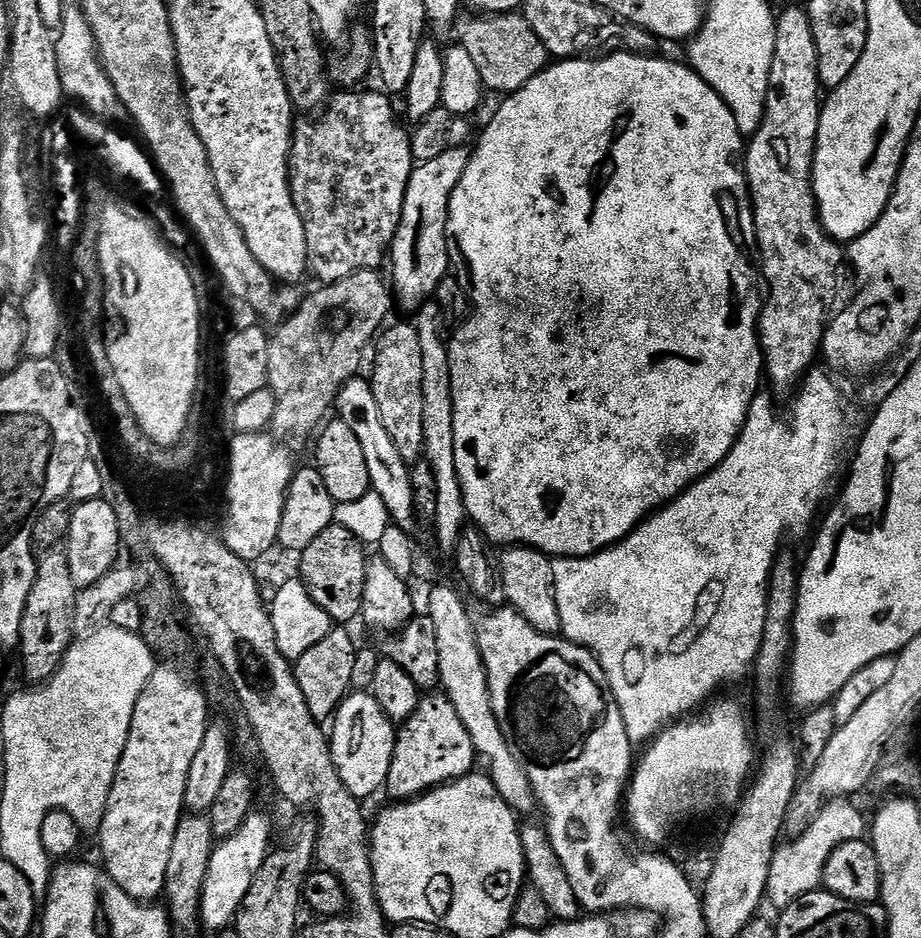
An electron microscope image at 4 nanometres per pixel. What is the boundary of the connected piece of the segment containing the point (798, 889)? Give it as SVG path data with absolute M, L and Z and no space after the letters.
M837 798L828 801L820 814L813 818L812 823L795 837L793 844L785 843L777 847L772 865L770 866L770 878L768 879L769 901L777 904L777 909L783 910L789 904L796 903L796 899L811 892L817 891L824 882L824 867L834 854L838 846L842 846L851 840L863 840L869 831L870 824L858 809L852 805L848 798Z

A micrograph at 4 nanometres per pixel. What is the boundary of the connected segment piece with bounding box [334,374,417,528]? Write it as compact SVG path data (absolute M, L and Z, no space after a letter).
M357 374L344 383L342 390L336 396L334 412L339 420L346 422L346 426L350 426L350 430L354 430L362 451L366 453L366 466L370 470L372 491L380 495L382 502L386 502L389 517L395 523L397 520L402 527L408 528L412 520L417 519L416 510L412 507L410 464L402 458L402 454L398 454L398 446L394 446L394 438L386 434L386 426L378 410L378 398L374 398L371 383L365 377L363 380L362 377L363 375Z

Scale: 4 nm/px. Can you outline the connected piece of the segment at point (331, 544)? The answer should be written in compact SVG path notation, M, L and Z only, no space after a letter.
M333 523L304 552L299 553L299 579L304 581L306 590L326 614L330 614L333 622L348 622L344 620L357 619L362 606L362 594L366 590L366 572L368 570L369 553L366 554L365 545L361 544L350 530L341 524Z

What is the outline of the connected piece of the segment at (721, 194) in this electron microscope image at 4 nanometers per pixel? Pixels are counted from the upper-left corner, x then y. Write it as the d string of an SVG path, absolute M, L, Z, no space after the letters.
M622 51L622 52L613 52L613 53L611 53L611 54L604 54L604 55L601 55L601 56L600 56L600 57L599 57L599 58L573 58L573 59L571 59L571 60L560 60L560 61L559 61L559 62L552 62L552 63L549 63L549 65L548 65L548 67L547 67L547 68L545 68L545 69L544 69L544 71L542 71L542 72L539 72L539 74L538 74L538 75L537 75L537 76L535 76L535 77L534 77L534 78L530 78L530 82L526 82L526 86L522 86L522 90L518 90L518 91L517 91L517 92L513 92L513 93L511 93L511 95L509 95L509 96L508 96L508 97L507 97L507 99L505 99L505 100L508 100L508 101L506 101L506 102L505 102L505 104L504 104L504 105L502 105L502 106L501 106L501 108L500 108L500 109L498 109L498 110L497 110L497 112L496 112L496 113L494 113L494 114L493 114L493 116L492 116L492 121L490 121L490 122L489 122L489 124L488 124L488 125L486 125L486 126L485 126L485 128L484 128L484 133L482 133L482 134L481 134L481 136L480 136L480 141L478 141L478 140L479 140L479 136L478 136L478 139L477 139L477 140L476 140L476 141L475 141L475 144L476 144L476 143L477 143L477 144L476 144L476 149L475 149L475 148L474 148L474 147L473 147L473 148L472 148L472 149L471 149L471 152L470 152L470 155L469 155L469 157L468 157L468 165L467 165L467 166L466 166L466 174L462 174L462 182L458 182L458 186L457 186L457 187L456 187L456 189L455 189L455 190L454 190L454 194L453 194L453 195L452 195L452 197L451 197L451 198L450 198L450 206L449 206L449 207L448 207L448 259L449 259L449 261L450 261L450 264L451 264L451 267L452 267L452 268L453 268L453 269L454 269L454 275L455 275L455 277L456 277L456 279L457 279L457 280L459 280L459 281L460 281L460 283L461 283L461 284L463 284L463 285L465 285L465 286L466 286L466 291L467 291L467 294L468 294L468 298L469 298L469 301L470 301L470 315L469 315L469 316L468 316L468 317L467 317L467 319L465 319L465 321L464 321L464 323L463 323L463 324L461 324L461 325L460 325L460 327L459 327L459 328L457 328L457 329L455 329L455 332L454 332L454 335L453 335L453 336L456 336L456 337L454 337L454 338L453 338L453 340L450 340L450 343L449 343L449 344L448 344L448 357L449 357L449 358L450 358L450 382L451 382L451 383L452 383L452 401L453 401L453 402L454 402L454 466L455 466L455 467L456 467L456 469L457 469L457 470L458 470L458 478L459 478L459 479L460 479L460 485L461 485L461 486L462 486L462 494L463 494L463 495L464 495L464 505L465 505L465 506L466 506L466 510L467 510L467 511L468 511L468 519L469 519L469 521L471 521L471 523L472 523L472 524L473 524L473 525L475 525L475 527L477 527L477 528L479 528L479 529L480 529L480 531L481 531L481 532L483 532L483 534L484 534L484 537L486 537L486 538L487 538L487 539L488 539L488 540L491 540L491 541L492 541L492 543L493 543L493 544L495 544L495 545L497 545L497 546L523 546L523 547L525 547L525 548L536 548L536 549L538 549L538 550L539 550L539 552L543 552L543 553L544 553L544 555L545 555L545 556L547 556L547 557L549 557L549 558L567 558L567 557L569 557L569 556L593 556L593 555L594 555L594 554L595 554L595 553L596 553L596 552L600 552L600 551L602 551L602 549L603 549L603 548L610 548L610 547L612 547L612 545L614 545L614 544L619 544L619 543L620 543L620 541L621 541L621 540L625 540L625 538L627 538L627 536L628 536L628 535L629 535L629 534L630 534L630 533L632 533L632 531L633 531L633 530L635 530L635 528L637 528L637 527L638 527L638 526L639 526L639 525L640 525L640 524L643 524L643 523L644 523L644 521L645 521L645 520L647 520L647 519L648 519L648 517L649 517L649 516L651 516L651 515L652 515L652 513L653 513L653 512L655 512L655 511L657 511L657 510L659 510L659 509L661 509L661 508L663 508L663 507L664 507L664 505L666 505L666 504L669 504L669 503L670 503L670 502L671 502L671 501L672 501L672 500L674 500L674 499L676 499L676 497L677 497L677 496L680 496L680 495L682 495L682 494L683 494L683 492L684 492L684 491L686 491L686 489L687 489L687 488L688 488L688 487L689 487L689 486L690 486L690 485L691 485L691 484L694 484L694 483L696 483L696 481L698 481L698 480L700 480L700 479L701 479L701 478L702 478L702 477L703 477L703 476L708 476L708 475L709 475L709 474L711 474L711 473L712 473L712 472L713 472L713 470L714 470L714 469L715 469L715 468L716 468L716 467L717 467L717 466L719 466L719 464L720 464L720 463L721 463L721 462L722 462L722 461L723 461L723 460L724 460L724 459L725 459L725 458L726 458L726 454L730 454L730 450L731 450L731 449L732 449L732 448L733 448L733 446L734 446L734 445L735 445L735 444L736 444L736 439L738 439L738 438L739 438L739 437L740 437L740 431L742 431L742 430L743 430L743 428L744 428L744 423L745 423L745 422L746 422L746 418L747 418L747 417L748 417L748 411L749 411L749 410L750 410L750 409L751 409L751 408L752 408L752 404L753 404L753 403L754 403L754 402L755 402L755 400L756 400L756 398L757 398L757 395L758 395L758 393L759 393L759 392L760 392L760 391L761 391L761 388L760 388L760 376L761 376L761 380L762 380L762 373L763 373L763 372L764 372L764 371L765 371L765 367L764 367L764 354L763 354L763 352L761 352L761 351L760 351L760 333L759 333L759 331L758 331L758 325L759 325L759 323L760 323L760 310L761 310L761 307L762 307L762 276L761 276L761 273L760 273L760 272L759 272L759 271L758 271L758 249L757 249L757 247L756 247L756 223L755 223L755 222L754 222L754 218L753 218L753 217L752 217L752 198L751 198L751 195L750 195L750 193L749 193L749 190L748 190L748 178L747 178L747 175L746 175L746 173L745 173L745 171L744 171L744 169L743 169L743 167L741 167L741 165L743 165L743 163L744 163L744 161L745 161L745 159L746 159L746 137L744 137L744 136L743 136L743 135L742 135L742 134L741 134L741 133L740 133L740 131L739 131L739 130L738 130L738 122L734 122L734 114L733 114L733 113L732 113L732 111L731 111L731 110L730 110L730 106L726 106L726 102L725 102L725 101L724 101L724 99L723 99L723 98L722 98L722 97L720 97L720 96L719 96L719 95L718 95L718 93L716 93L716 91L714 91L714 89L713 89L713 88L712 88L712 87L711 87L711 86L709 86L709 84L708 84L708 83L707 83L707 82L706 82L706 81L705 81L705 80L704 80L704 79L703 79L703 78L701 78L701 76L699 76L699 74L698 74L698 73L697 73L697 72L696 72L696 71L695 71L695 70L694 70L694 69L693 69L693 68L691 68L691 66L689 66L689 65L688 65L688 64L687 64L687 63L684 63L684 64L675 64L675 62L674 62L674 61L672 61L672 60L659 60L659 58L658 58L658 57L656 57L656 54L637 54L637 53L635 53L635 52L626 52L626 51Z

